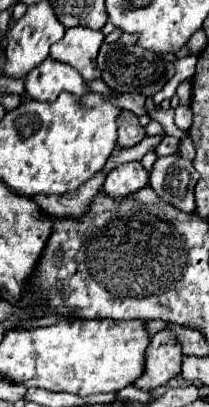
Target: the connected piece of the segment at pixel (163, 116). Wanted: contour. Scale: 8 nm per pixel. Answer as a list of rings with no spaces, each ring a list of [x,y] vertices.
[[[171,108],[168,110],[159,109],[157,111],[153,109],[153,111],[149,113],[149,115],[151,119],[156,120],[162,125],[166,134],[168,133],[168,135],[170,136],[181,139],[187,133],[177,128],[177,126],[174,123],[174,113],[173,112],[174,110]]]

